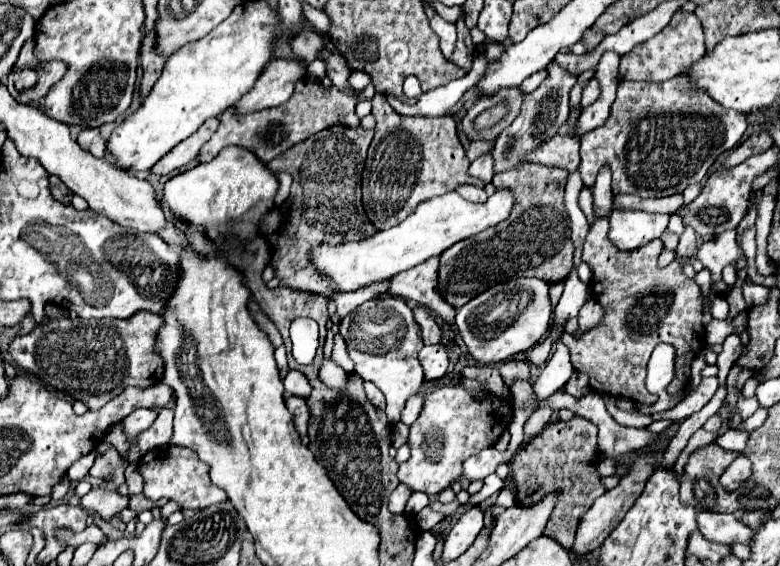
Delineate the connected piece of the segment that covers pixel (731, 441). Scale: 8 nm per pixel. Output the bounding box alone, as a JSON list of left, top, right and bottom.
[716,428,748,452]

